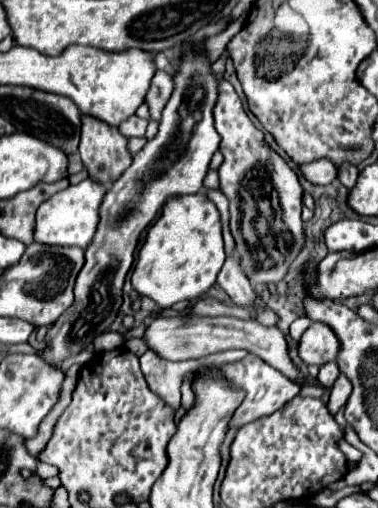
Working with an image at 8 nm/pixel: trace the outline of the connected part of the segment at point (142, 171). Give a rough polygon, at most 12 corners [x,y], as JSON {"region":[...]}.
{"region":[[185,50],[157,136],[109,186],[43,360],[117,318],[139,234],[203,188],[217,80]]}

